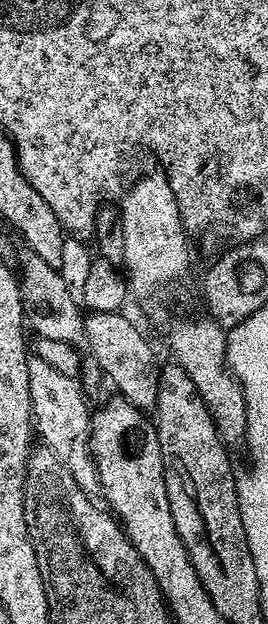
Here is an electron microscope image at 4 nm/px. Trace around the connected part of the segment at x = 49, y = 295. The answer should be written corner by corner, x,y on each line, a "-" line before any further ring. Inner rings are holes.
28,250
22,253
19,283
28,327
32,331
34,328
37,336
51,338
55,342
67,342
74,346
80,345
85,338
85,319
74,289
69,288
67,282
63,282
60,271
43,262
39,254

